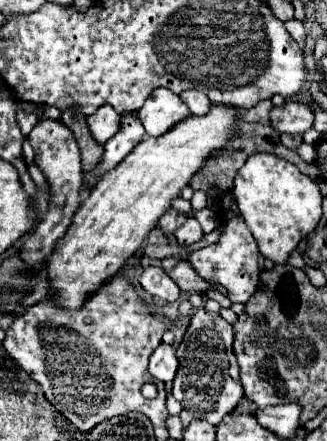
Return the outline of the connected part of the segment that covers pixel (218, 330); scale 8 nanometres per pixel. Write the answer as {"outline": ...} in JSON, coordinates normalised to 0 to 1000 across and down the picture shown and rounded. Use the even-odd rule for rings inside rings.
{"outline":[[[606,698],[593,707],[581,739],[538,794],[550,830],[526,880],[526,898],[593,948],[667,961],[697,934],[722,925],[722,916],[746,898],[746,880],[734,875],[734,830],[709,776],[716,776],[716,744],[673,712],[630,707],[624,698]]]}

